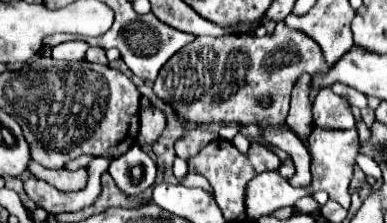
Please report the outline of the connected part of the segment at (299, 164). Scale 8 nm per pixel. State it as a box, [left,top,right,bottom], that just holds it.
[153,20,327,188]

